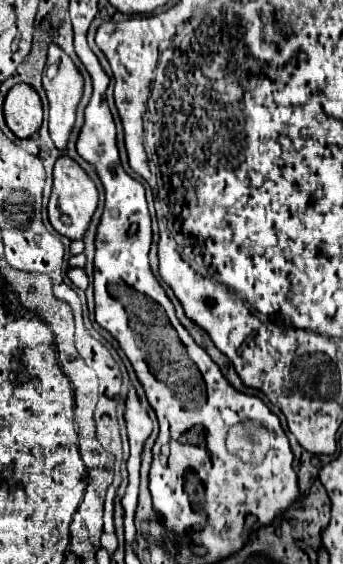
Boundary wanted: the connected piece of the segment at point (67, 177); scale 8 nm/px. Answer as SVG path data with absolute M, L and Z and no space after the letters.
M67 154L59 156L59 160L55 162L55 168L53 168L53 188L51 188L51 198L49 198L51 226L59 234L63 234L71 240L83 238L95 208L97 208L97 188L95 188L93 180L87 176L87 172L73 158L69 158Z

